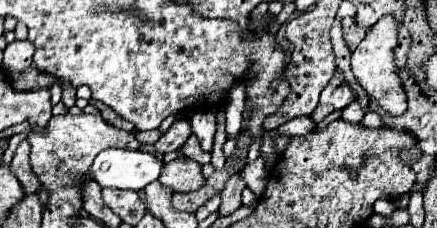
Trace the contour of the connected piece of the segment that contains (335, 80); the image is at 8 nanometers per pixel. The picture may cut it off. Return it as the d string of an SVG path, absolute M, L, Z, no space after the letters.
M334 74L332 80L328 82L328 86L322 90L320 102L310 118L314 122L320 122L334 110L342 110L344 106L348 106L354 100L356 100L356 94L350 90L350 86L344 82L344 78L340 74Z

